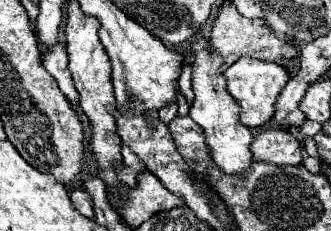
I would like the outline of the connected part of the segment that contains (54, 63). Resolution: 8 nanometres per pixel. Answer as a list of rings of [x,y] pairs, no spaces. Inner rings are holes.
[[[56,42],[54,46],[48,48],[48,52],[44,54],[44,68],[58,80],[60,90],[64,92],[64,96],[74,106],[78,106],[80,104],[80,96],[78,96],[78,90],[74,86],[72,74],[68,72],[68,52],[66,52],[62,42]]]

